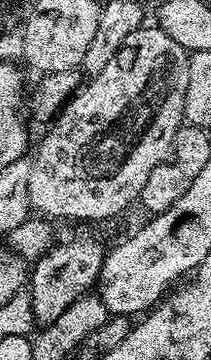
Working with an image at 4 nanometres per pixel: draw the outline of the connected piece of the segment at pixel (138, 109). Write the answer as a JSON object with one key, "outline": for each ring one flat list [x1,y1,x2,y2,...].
{"outline":[[143,25,136,28,132,33,128,33,128,37,123,41,122,48,118,50,112,57,112,61,108,61,108,65,104,65,104,69,100,69,93,76,94,79,90,84,79,86,66,103,65,107,58,112,56,118,49,124,50,132,43,137,38,143,38,152,32,155,30,159,30,180,28,181,28,189,30,190,31,208,39,216,45,217,47,220,54,219,110,219,113,215,118,215,130,202,137,200,144,189,144,181,148,181,148,177,152,173,152,169,156,169,156,165,171,158,174,150,174,138,178,132,178,128,183,126,184,120,184,93,188,90,188,65,190,57,186,50,180,45,176,45,176,41,172,41,172,37,168,37,168,33,164,33,161,27,157,25]]}

